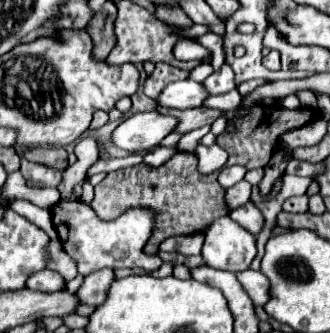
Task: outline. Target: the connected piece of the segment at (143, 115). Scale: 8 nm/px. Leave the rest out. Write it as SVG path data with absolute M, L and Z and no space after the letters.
M136 112L124 118L112 132L112 144L128 152L146 152L156 148L172 132L176 118L158 112Z

